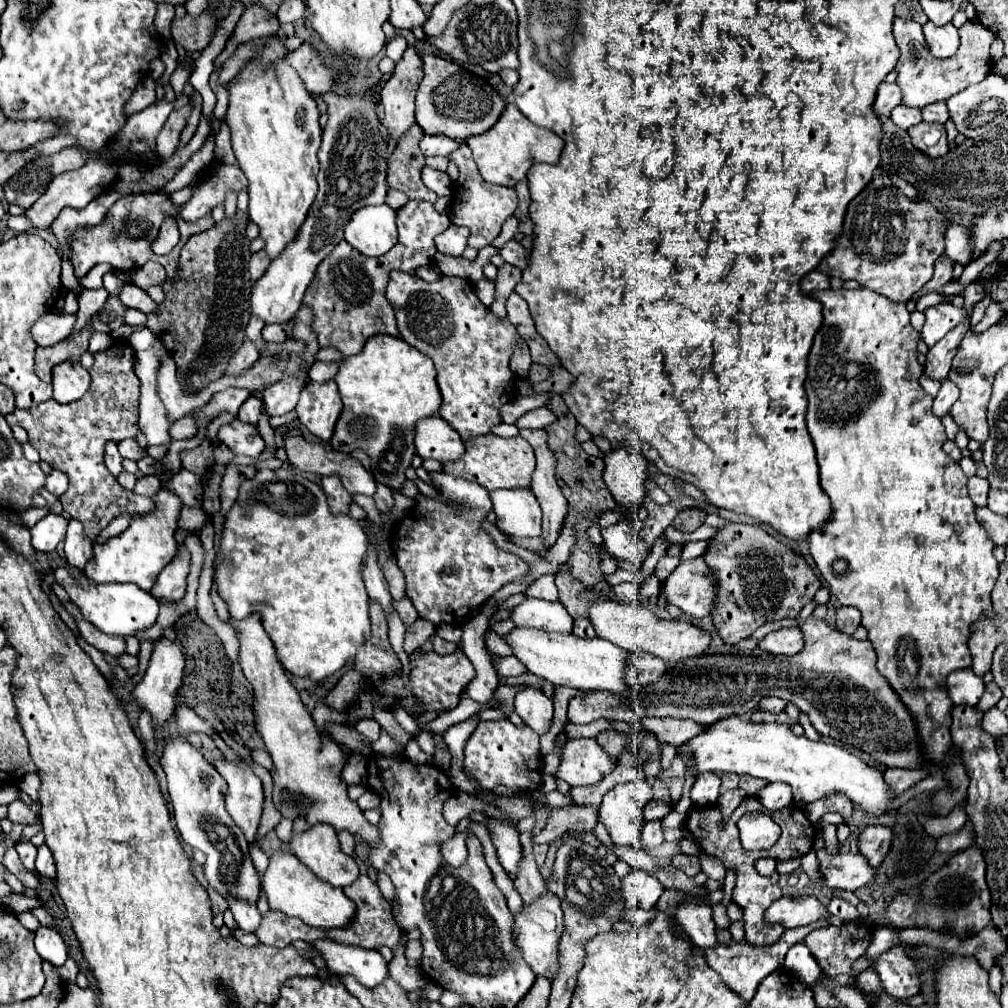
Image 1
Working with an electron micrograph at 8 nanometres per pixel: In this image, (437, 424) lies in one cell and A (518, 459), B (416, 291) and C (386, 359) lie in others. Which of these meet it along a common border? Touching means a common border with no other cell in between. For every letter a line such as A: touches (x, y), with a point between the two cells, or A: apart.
A: touches (460, 458)
B: touches (451, 427)
C: touches (414, 430)

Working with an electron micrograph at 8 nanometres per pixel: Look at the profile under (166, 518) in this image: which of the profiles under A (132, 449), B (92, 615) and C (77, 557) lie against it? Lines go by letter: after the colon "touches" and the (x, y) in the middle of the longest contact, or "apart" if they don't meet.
A: apart
B: touches (116, 582)
C: touches (92, 557)

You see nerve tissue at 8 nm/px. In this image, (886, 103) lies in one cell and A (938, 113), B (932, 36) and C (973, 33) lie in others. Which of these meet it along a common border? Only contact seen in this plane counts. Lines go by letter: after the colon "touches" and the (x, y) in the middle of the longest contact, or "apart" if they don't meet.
A: apart
B: apart
C: touches (900, 91)

